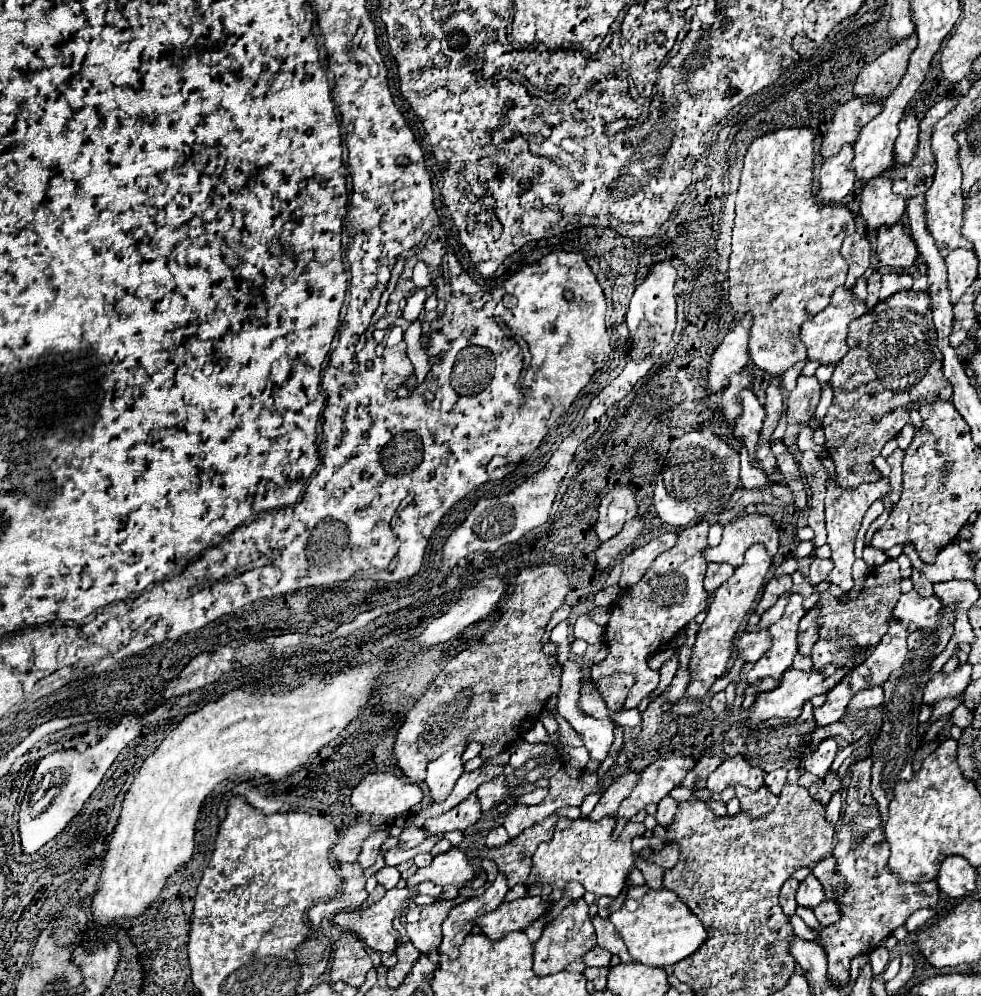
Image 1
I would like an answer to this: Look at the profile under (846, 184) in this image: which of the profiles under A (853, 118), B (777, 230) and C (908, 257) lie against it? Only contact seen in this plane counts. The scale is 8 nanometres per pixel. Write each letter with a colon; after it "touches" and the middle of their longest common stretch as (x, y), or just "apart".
A: touches (840, 149)
B: touches (816, 193)
C: apart

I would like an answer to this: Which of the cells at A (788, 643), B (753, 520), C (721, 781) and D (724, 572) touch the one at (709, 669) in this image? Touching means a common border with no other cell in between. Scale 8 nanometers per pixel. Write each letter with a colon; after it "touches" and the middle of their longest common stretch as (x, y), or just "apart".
A: apart
B: touches (750, 547)
C: apart
D: touches (722, 583)

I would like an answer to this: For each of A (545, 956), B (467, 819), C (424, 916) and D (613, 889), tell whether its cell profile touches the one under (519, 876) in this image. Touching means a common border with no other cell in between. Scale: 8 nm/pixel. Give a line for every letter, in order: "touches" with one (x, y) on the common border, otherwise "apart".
A: apart
B: apart
C: apart
D: touches (548, 841)

